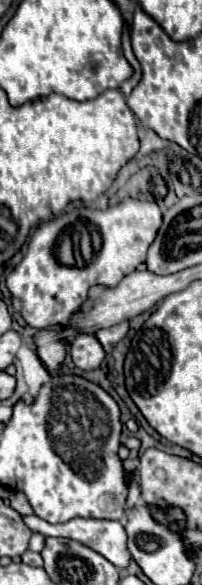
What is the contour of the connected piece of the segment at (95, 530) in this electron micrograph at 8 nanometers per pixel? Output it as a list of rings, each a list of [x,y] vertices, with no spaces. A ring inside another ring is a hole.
[[[26,515],[24,523],[34,533],[76,539],[82,545],[104,555],[112,565],[120,569],[126,569],[130,565],[130,551],[126,547],[126,531],[120,521],[78,517],[66,523],[50,525],[48,521],[42,521],[36,515]]]

